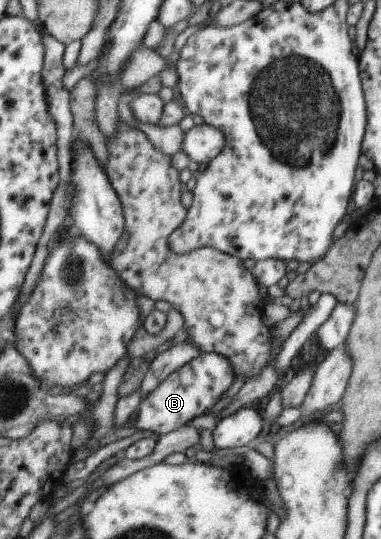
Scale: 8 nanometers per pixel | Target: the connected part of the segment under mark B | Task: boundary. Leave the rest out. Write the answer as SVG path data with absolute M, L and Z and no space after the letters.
M204 352L183 369L173 373L147 399L142 398L135 414L136 429L165 435L187 426L189 421L206 415L209 409L216 407L217 402L231 389L237 377L238 371L227 356L217 352Z

